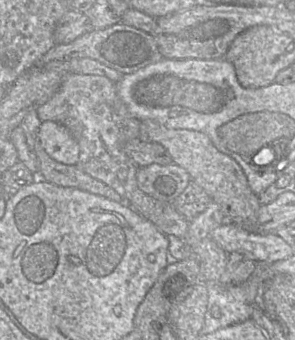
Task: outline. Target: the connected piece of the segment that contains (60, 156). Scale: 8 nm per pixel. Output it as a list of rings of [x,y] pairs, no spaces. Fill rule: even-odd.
[[[44,121],[37,131],[36,139],[53,160],[66,165],[76,165],[78,162],[79,144],[65,126]]]

